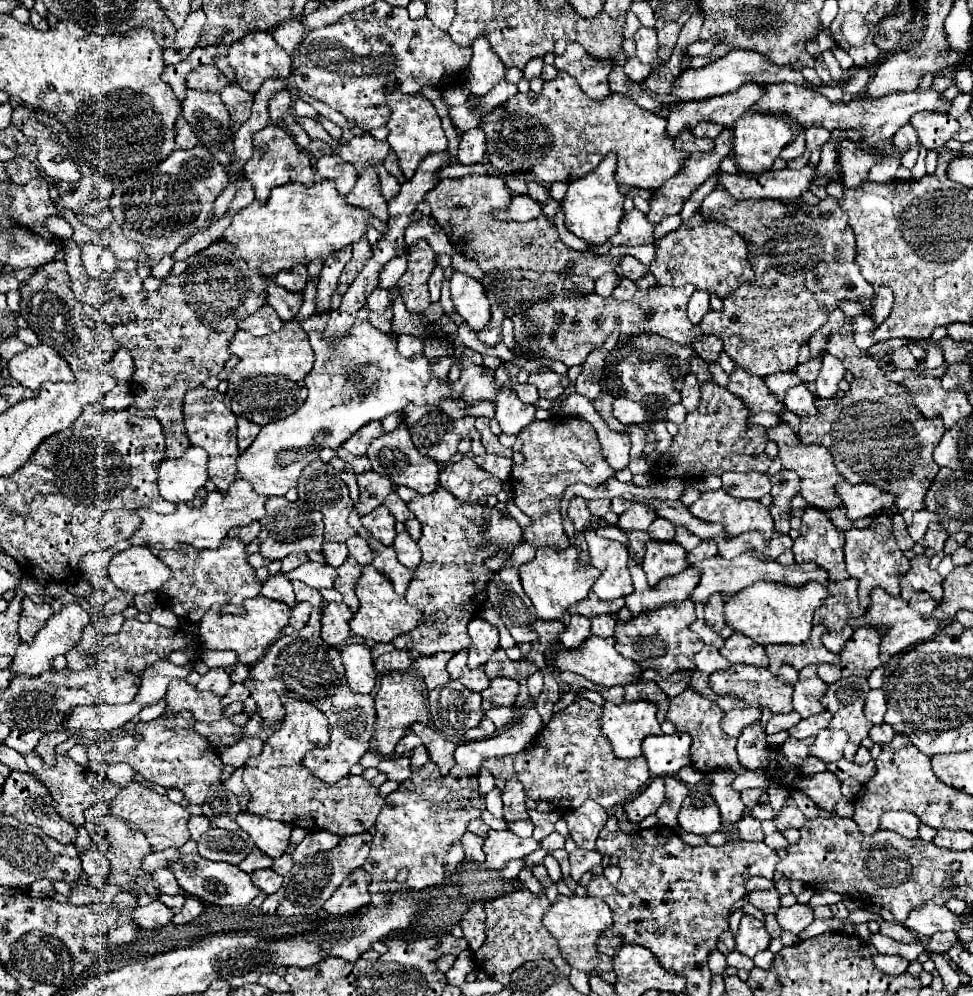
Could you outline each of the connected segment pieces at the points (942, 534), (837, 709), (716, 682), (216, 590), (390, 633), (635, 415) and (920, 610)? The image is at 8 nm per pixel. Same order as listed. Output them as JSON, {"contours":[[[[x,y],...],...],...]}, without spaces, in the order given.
{"contours":[[[[930,523],[930,527],[928,527],[928,533],[924,535],[924,539],[920,539],[916,545],[914,545],[914,553],[916,555],[922,555],[928,547],[932,547],[934,551],[936,551],[936,555],[932,557],[932,561],[930,561],[930,565],[932,565],[932,569],[936,569],[938,567],[938,563],[942,561],[942,557],[944,557],[944,543],[946,543],[946,539],[948,539],[948,533],[946,533],[946,529],[940,525],[940,523]]],[[[850,677],[830,685],[828,693],[822,697],[822,705],[832,713],[828,729],[844,729],[848,733],[848,739],[856,745],[868,737],[868,731],[872,727],[872,723],[862,713],[866,691],[866,679]]],[[[732,665],[724,673],[710,675],[710,687],[714,689],[716,695],[740,697],[742,701],[746,701],[748,707],[756,707],[760,711],[766,707],[772,711],[772,715],[792,711],[792,691],[794,691],[796,681],[798,681],[798,671],[788,665],[784,665],[778,675],[770,673],[768,669],[760,669],[760,667],[752,667],[752,665]]],[[[226,537],[218,549],[182,549],[178,553],[164,551],[158,557],[170,567],[172,579],[168,579],[160,591],[160,601],[172,609],[178,617],[184,617],[192,623],[198,623],[202,615],[212,607],[220,605],[226,613],[244,615],[242,601],[256,597],[260,593],[260,581],[256,579],[254,569],[248,563],[246,545],[240,539]]],[[[372,565],[362,567],[362,575],[356,581],[354,591],[356,591],[356,597],[360,601],[360,609],[350,619],[350,631],[358,637],[374,639],[376,643],[380,643],[380,641],[390,643],[394,637],[412,631],[420,621],[420,611],[406,605],[406,599],[396,595],[388,577],[384,577],[382,573],[376,573],[376,569],[372,569]]],[[[614,399],[612,403],[612,409],[614,409],[614,417],[624,423],[624,425],[630,425],[630,423],[646,423],[646,417],[652,415],[650,411],[646,411],[644,407],[640,407],[638,403],[630,401],[630,399]]],[[[876,587],[876,589],[872,591],[872,605],[870,605],[868,613],[862,615],[862,617],[858,617],[858,619],[852,619],[850,625],[852,625],[852,627],[862,627],[862,625],[866,625],[866,623],[872,623],[872,625],[882,623],[882,625],[886,627],[886,633],[882,635],[880,661],[882,661],[882,663],[888,663],[894,655],[902,653],[902,651],[908,649],[910,645],[916,645],[916,643],[922,643],[922,641],[928,641],[930,637],[934,637],[934,633],[938,631],[940,621],[934,619],[934,617],[928,617],[928,615],[930,615],[936,607],[938,607],[938,603],[936,603],[936,601],[932,599],[932,595],[928,595],[928,593],[922,593],[922,591],[920,591],[920,593],[914,593],[914,595],[906,601],[906,599],[902,599],[902,597],[892,597],[892,595],[888,595],[884,589]]]]}

